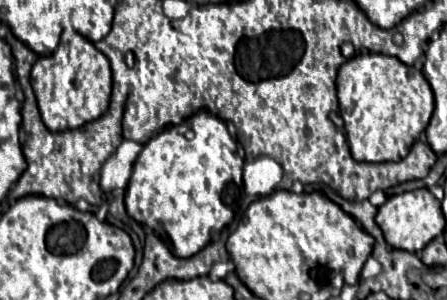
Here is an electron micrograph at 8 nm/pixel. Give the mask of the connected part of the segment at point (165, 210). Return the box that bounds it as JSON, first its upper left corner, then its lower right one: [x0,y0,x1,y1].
[125,110,243,258]

